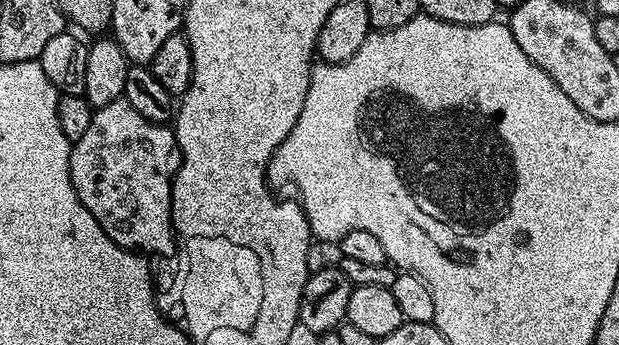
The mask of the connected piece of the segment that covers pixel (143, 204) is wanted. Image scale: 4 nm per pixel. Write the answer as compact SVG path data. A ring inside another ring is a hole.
M120 97L95 109L92 124L84 136L73 139L70 147L70 179L80 204L96 216L96 224L120 248L143 256L174 253L174 221L172 220L172 184L174 173L182 165L182 153L173 129L169 125L149 122Z

